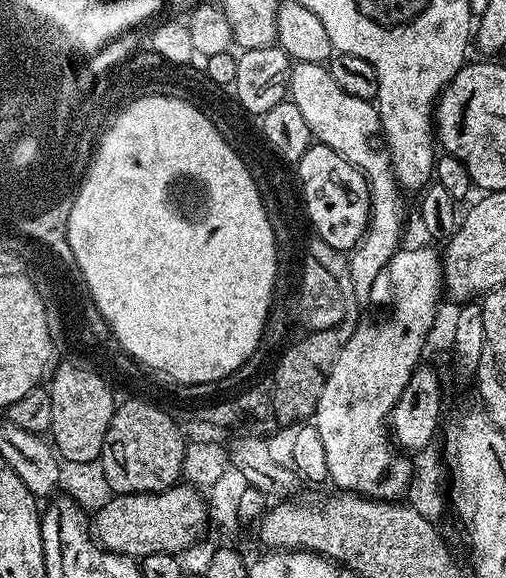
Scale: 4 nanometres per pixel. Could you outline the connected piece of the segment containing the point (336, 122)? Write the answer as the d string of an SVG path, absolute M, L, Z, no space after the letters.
M296 63L291 70L291 86L289 98L301 110L305 122L309 122L312 137L318 143L329 146L341 154L353 166L361 169L367 177L367 185L371 187L371 221L367 223L367 232L361 242L353 249L349 256L351 266L350 283L363 294L370 293L373 282L377 282L377 274L381 274L385 254L398 252L401 247L399 235L403 232L403 199L404 193L395 181L395 171L391 165L391 155L387 153L387 139L383 137L383 127L379 121L379 109L372 101L353 98L353 94L345 94L337 82L333 82L330 71L323 64Z

